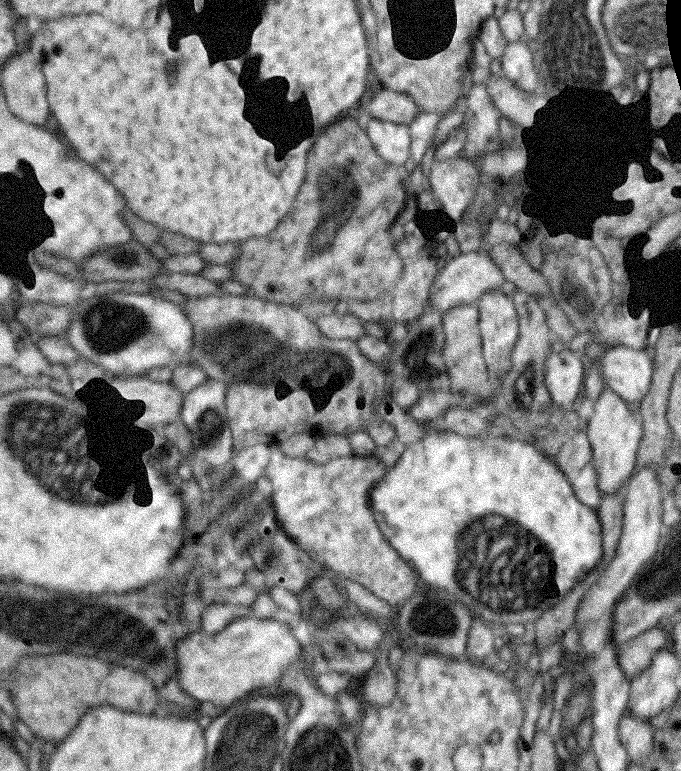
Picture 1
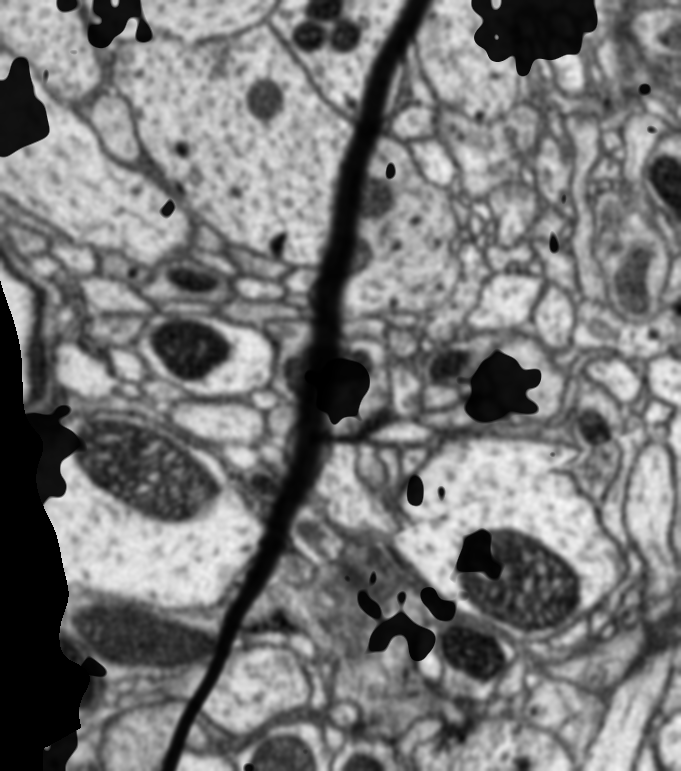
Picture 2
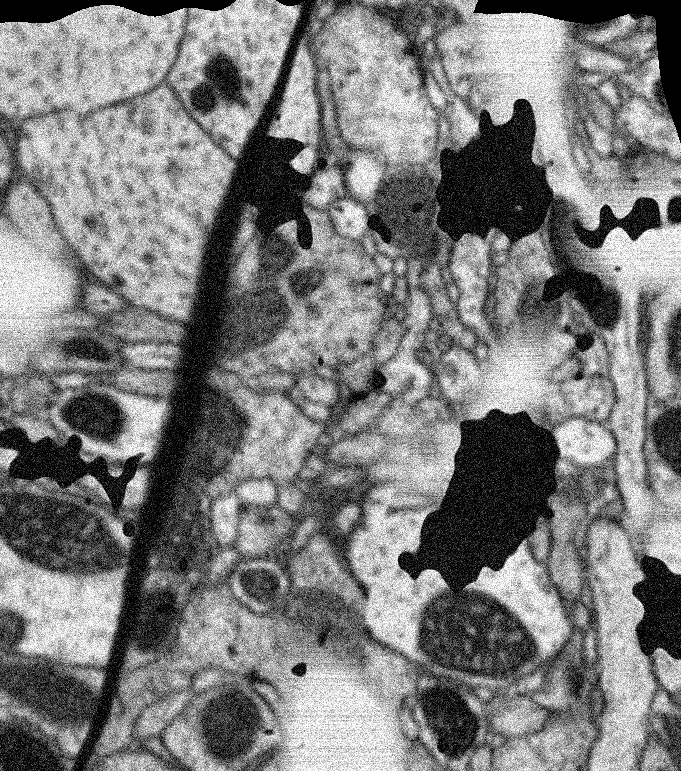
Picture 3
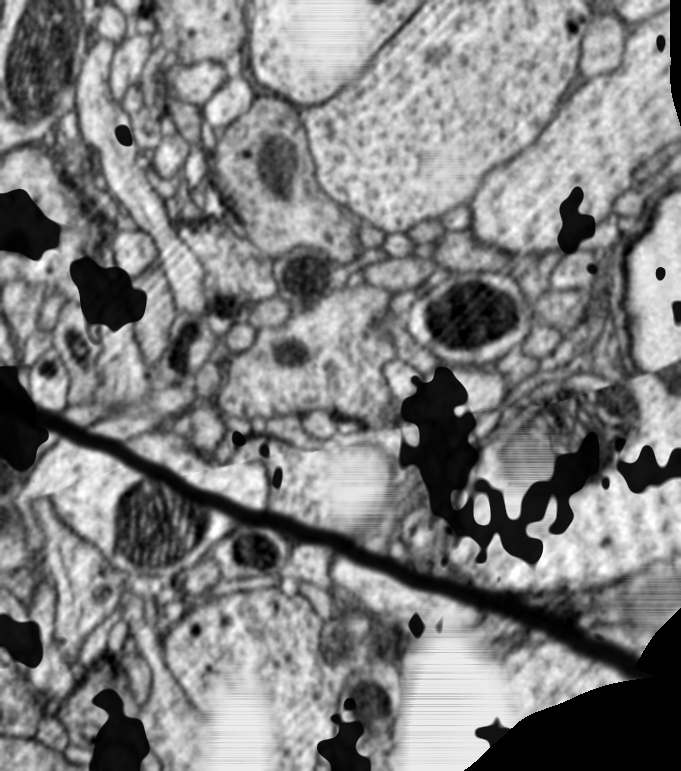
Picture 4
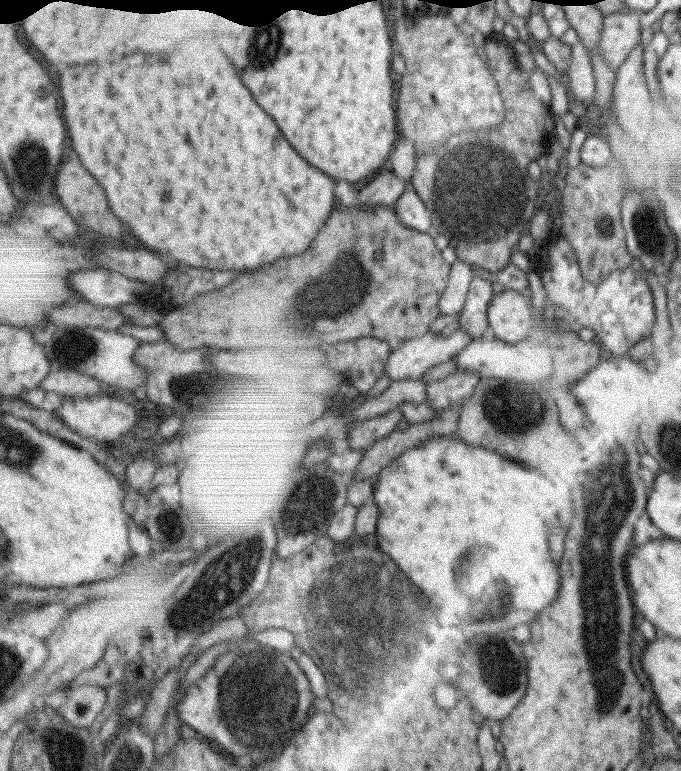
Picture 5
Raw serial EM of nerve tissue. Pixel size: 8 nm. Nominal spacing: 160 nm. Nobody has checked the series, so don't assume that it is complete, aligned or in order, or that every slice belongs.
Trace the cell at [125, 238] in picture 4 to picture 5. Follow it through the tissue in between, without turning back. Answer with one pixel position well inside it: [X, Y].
[409, 359]

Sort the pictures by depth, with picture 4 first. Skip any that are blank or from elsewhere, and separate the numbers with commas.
4, 1, 2, 3, 5

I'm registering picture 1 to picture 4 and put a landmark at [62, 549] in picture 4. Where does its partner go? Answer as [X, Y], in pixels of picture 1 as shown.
[609, 598]

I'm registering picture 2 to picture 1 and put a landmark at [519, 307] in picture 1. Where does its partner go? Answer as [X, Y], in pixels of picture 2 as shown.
[580, 321]

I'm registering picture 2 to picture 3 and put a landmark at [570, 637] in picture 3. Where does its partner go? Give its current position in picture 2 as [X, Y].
[608, 583]

